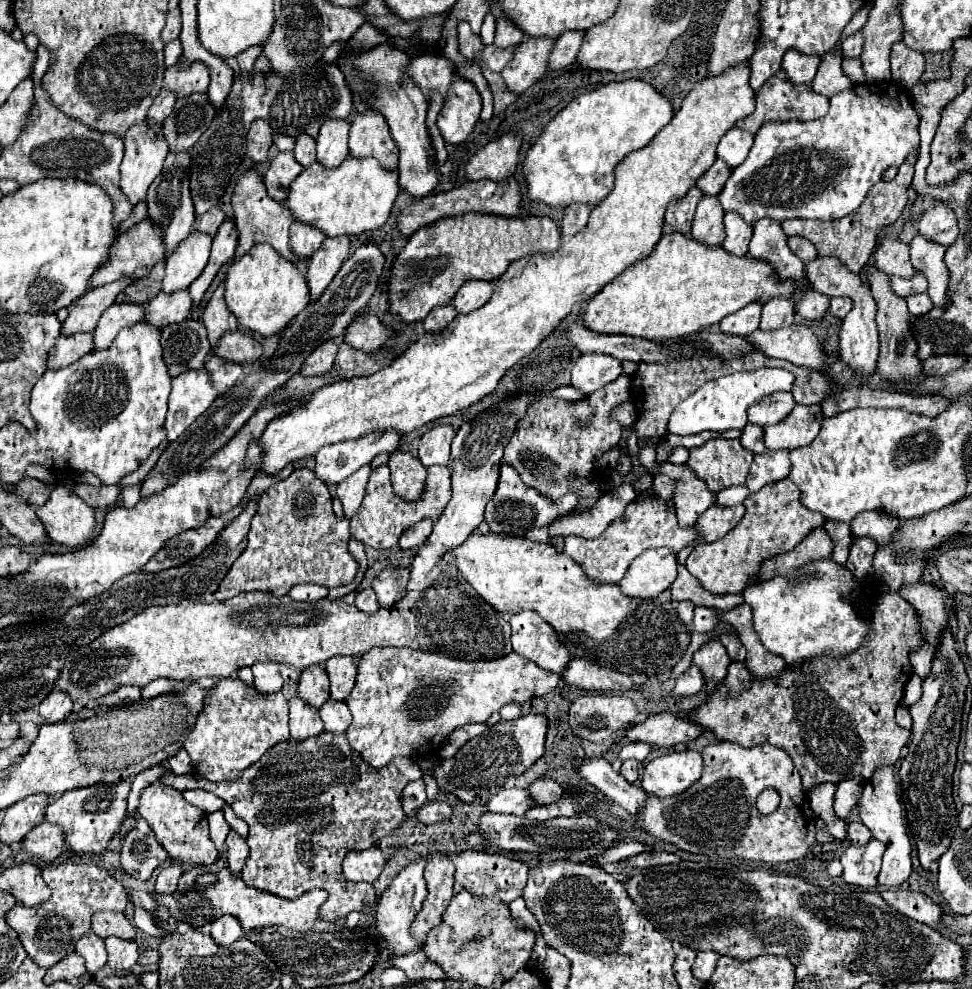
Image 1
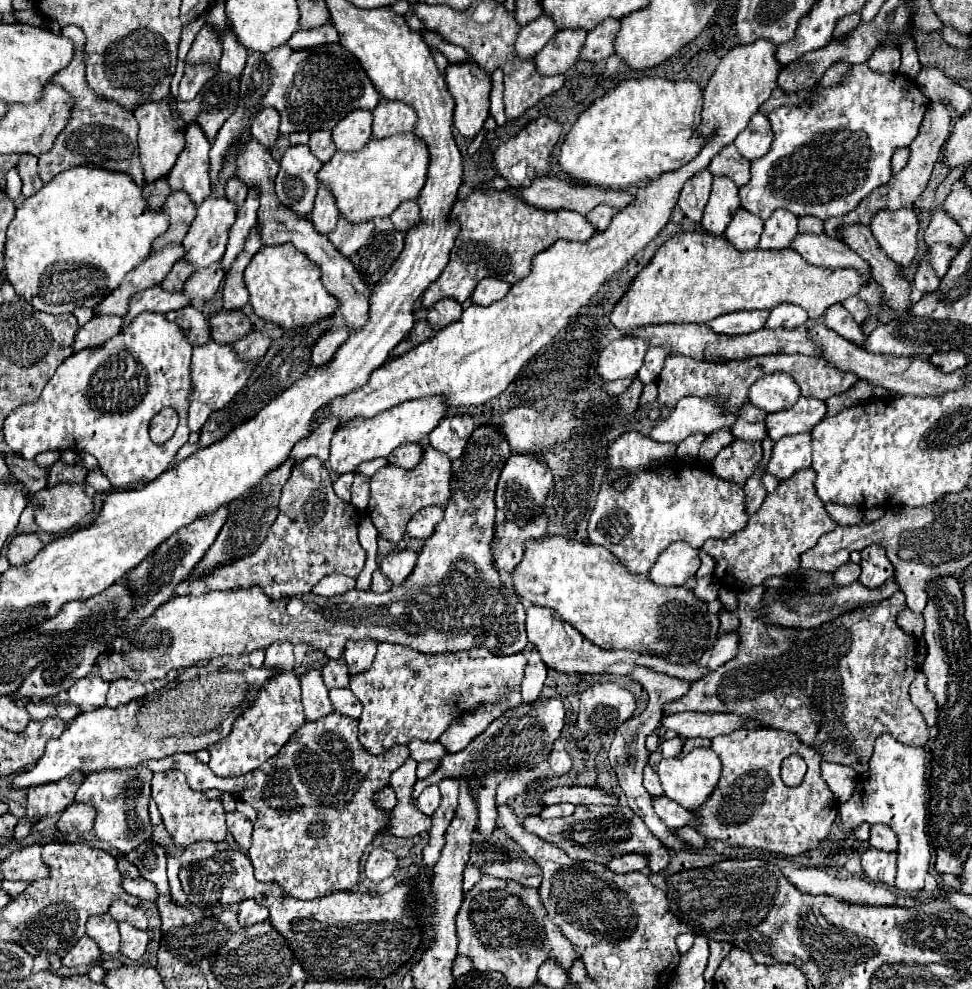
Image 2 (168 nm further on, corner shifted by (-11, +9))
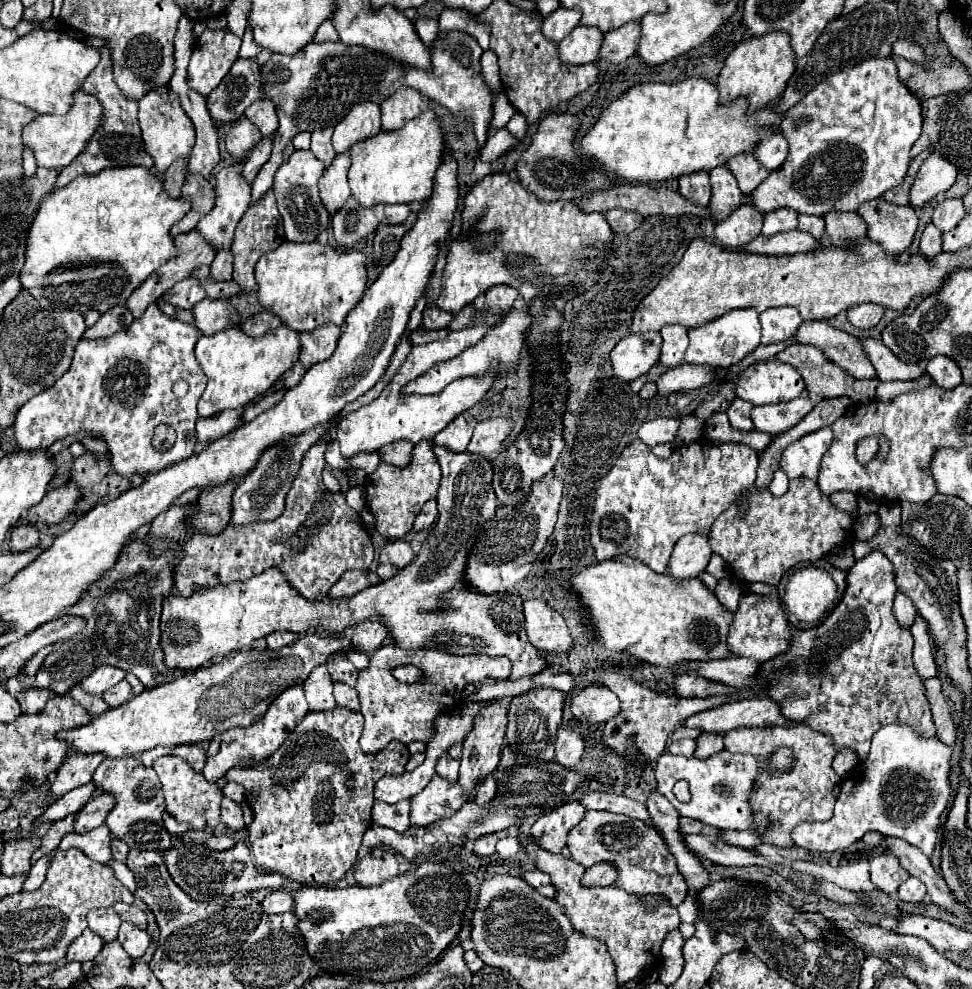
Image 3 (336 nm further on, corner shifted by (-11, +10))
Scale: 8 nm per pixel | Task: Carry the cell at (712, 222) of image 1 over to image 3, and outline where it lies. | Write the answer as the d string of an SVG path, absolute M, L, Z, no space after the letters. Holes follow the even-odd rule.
M719 166L709 172L711 176L711 186L713 186L713 196L709 208L713 210L715 222L727 218L743 200L743 192L739 190L739 184L735 176L727 170L727 166Z

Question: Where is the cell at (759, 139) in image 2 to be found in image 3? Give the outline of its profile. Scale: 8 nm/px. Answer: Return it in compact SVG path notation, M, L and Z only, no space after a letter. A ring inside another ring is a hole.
M767 130L763 134L763 140L755 150L755 158L769 170L779 170L779 166L783 166L783 162L787 160L787 154L789 154L789 146L785 136L773 130Z

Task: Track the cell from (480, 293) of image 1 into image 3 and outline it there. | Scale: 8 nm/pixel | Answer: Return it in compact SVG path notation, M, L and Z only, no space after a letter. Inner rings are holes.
M493 286L485 292L485 310L487 312L505 312L513 306L519 292L513 286Z

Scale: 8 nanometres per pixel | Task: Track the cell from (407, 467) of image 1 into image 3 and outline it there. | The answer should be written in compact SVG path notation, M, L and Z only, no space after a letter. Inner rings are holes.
M393 442L393 444L387 444L383 446L383 450L379 450L379 458L387 464L393 464L393 466L407 466L409 460L411 460L411 452L413 452L413 442Z

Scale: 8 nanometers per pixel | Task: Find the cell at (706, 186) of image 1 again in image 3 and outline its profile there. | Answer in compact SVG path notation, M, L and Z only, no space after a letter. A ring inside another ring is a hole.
M739 154L739 156L733 156L729 162L727 162L727 168L735 174L737 182L739 182L739 188L743 194L751 194L771 172L757 162L755 156L751 154Z

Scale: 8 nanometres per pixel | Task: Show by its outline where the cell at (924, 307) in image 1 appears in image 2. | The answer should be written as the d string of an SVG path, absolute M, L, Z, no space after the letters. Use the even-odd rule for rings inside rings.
M919 263L919 269L917 269L915 279L913 279L913 285L921 293L933 293L939 287L939 277L935 275L935 271L931 269L929 263Z

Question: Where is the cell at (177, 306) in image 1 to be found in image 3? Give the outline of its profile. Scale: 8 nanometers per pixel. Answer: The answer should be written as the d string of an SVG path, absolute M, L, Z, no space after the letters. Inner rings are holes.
M219 250L211 264L211 276L215 280L231 280L231 274L233 274L233 254L231 250Z

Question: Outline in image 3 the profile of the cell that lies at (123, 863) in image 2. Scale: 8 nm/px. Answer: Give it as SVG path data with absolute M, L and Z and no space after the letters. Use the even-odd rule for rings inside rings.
M113 836L113 840L111 840L111 852L113 852L113 858L115 858L117 862L125 862L125 860L127 860L129 846L127 846L123 840L119 840L119 838Z

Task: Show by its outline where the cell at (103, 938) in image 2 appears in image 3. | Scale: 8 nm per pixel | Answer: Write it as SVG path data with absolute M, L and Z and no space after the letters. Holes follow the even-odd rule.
M97 908L87 914L87 922L95 934L99 934L105 942L111 942L117 938L121 918L113 908Z

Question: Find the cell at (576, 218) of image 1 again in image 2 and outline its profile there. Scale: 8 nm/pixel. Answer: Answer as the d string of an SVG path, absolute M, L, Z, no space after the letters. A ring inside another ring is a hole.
M599 205L597 209L591 209L591 213L587 213L587 221L593 227L597 227L597 231L603 231L609 225L613 215L615 215L615 209L611 209L607 205Z

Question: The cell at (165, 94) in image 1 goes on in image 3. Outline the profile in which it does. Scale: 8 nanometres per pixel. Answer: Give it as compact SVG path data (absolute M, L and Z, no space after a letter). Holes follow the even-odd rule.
M205 30L193 48L187 84L207 96L239 58L241 38L229 30Z

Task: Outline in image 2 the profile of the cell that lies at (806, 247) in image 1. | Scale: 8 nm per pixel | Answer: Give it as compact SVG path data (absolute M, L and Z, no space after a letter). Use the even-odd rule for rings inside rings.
M801 217L799 219L799 233L823 233L823 221L817 217Z

